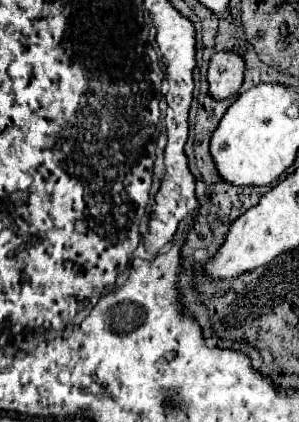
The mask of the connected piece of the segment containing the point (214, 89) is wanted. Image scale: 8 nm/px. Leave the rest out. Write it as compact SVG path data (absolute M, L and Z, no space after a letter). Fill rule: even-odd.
M216 52L208 66L208 94L214 100L230 98L244 80L244 60L236 52Z

